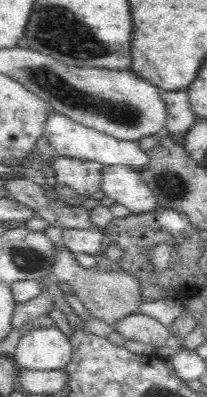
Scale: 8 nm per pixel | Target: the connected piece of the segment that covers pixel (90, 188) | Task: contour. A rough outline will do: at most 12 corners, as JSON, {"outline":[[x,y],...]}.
{"outline":[[56,157],[56,181],[93,199],[100,195],[103,164]]}

